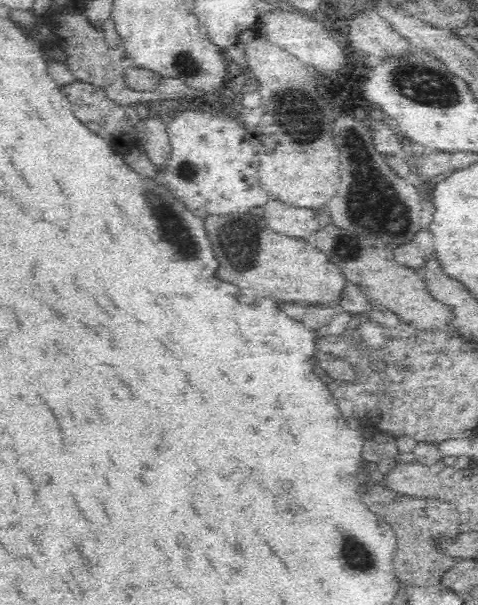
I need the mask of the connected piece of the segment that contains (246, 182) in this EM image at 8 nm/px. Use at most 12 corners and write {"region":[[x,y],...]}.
{"region":[[192,102],[156,180],[200,217],[268,201],[251,133]]}

